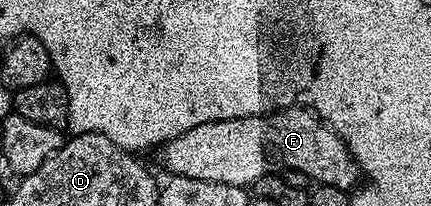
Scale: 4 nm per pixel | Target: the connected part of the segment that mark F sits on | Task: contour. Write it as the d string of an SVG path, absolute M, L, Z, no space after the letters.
M303 106L276 110L265 116L229 118L228 120L205 122L201 126L193 126L193 130L185 130L185 134L177 134L177 138L168 140L158 149L157 155L163 159L163 164L168 168L168 173L171 176L184 176L185 178L228 184L238 188L253 186L257 182L257 178L262 176L282 174L286 168L305 170L305 174L309 174L312 182L348 190L354 189L361 180L359 166L351 156L347 143L332 128L327 127L314 111Z

